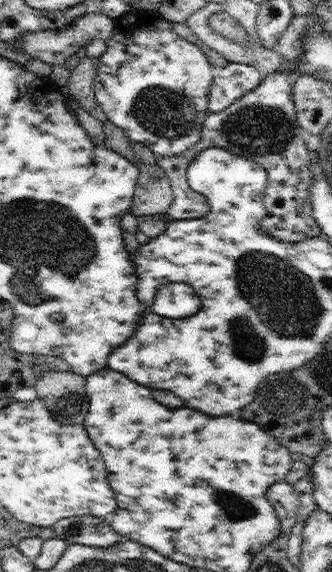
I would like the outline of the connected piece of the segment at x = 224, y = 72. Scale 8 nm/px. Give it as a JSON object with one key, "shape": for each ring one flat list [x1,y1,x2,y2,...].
{"shape":[[229,62,215,71,209,90,210,112,222,112,233,102,260,86,265,74,256,67,244,63]]}

